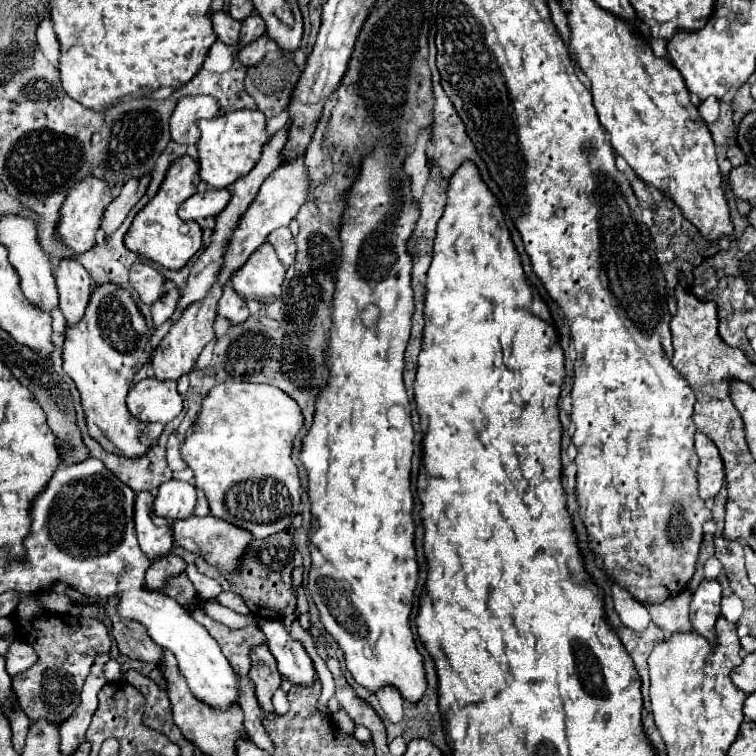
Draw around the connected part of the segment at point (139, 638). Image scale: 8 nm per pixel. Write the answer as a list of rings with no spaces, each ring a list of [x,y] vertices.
[[[117,617],[113,621],[113,637],[119,651],[131,659],[145,663],[159,663],[163,659],[161,647],[147,635],[147,629],[143,629],[141,623]]]

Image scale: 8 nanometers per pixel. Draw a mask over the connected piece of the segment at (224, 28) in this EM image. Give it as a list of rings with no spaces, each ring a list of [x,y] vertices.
[[[223,11],[213,13],[213,29],[217,33],[217,39],[223,41],[225,45],[235,47],[235,43],[239,43],[241,23],[235,21],[229,13],[223,13]]]

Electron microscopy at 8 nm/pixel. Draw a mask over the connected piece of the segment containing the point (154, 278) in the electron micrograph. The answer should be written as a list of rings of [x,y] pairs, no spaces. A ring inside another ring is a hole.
[[[135,263],[131,267],[131,285],[143,303],[155,303],[155,299],[163,295],[163,283],[165,277],[155,267],[147,263]]]

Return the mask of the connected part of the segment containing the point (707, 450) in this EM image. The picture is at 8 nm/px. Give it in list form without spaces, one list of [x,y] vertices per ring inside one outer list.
[[[699,431],[695,433],[695,449],[699,455],[699,467],[697,467],[699,497],[705,501],[719,493],[725,479],[725,471],[715,443]]]

